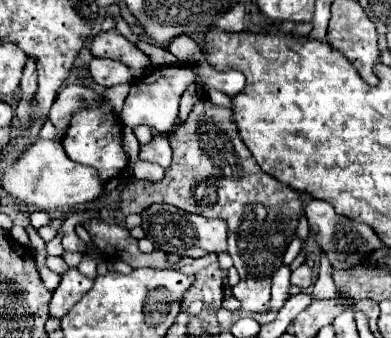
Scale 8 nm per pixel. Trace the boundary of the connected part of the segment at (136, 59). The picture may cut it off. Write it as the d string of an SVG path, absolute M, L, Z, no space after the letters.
M116 29L102 31L96 37L92 37L90 51L94 57L108 57L122 61L132 69L134 77L142 77L150 69L150 59L126 37L122 37Z

